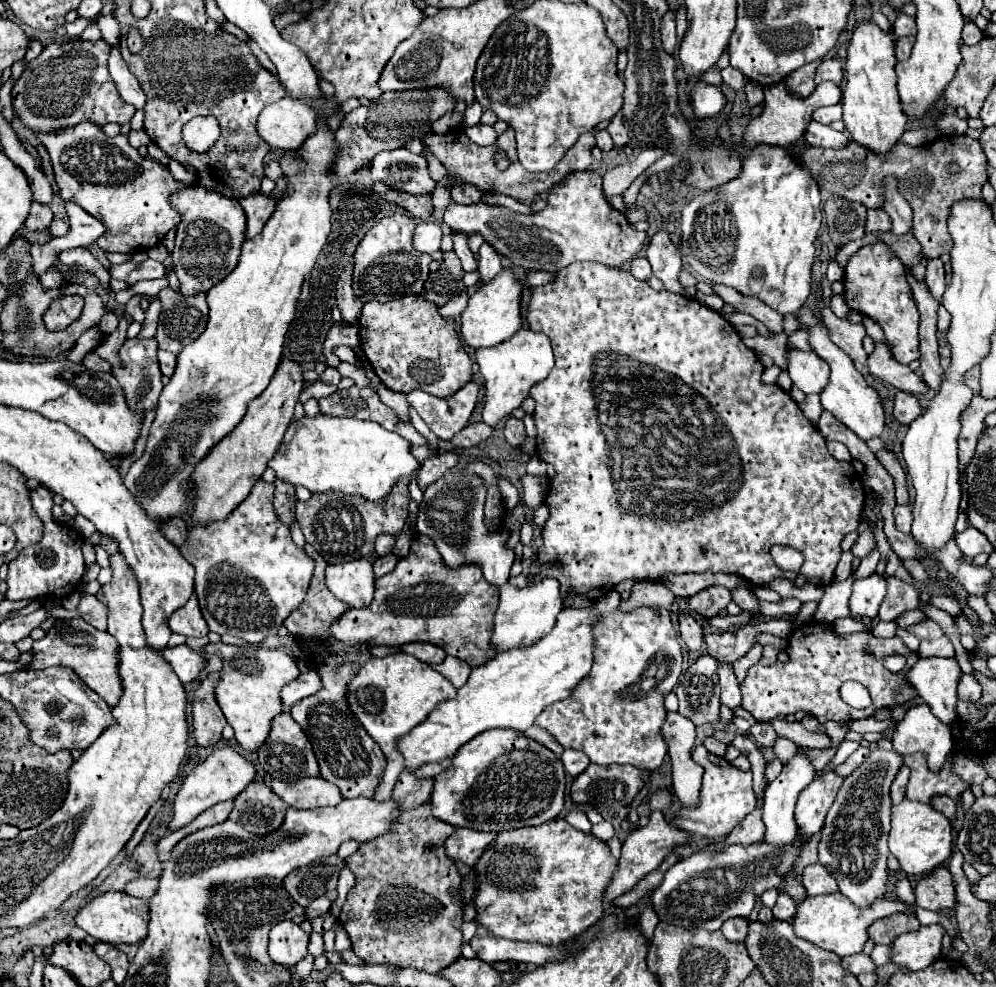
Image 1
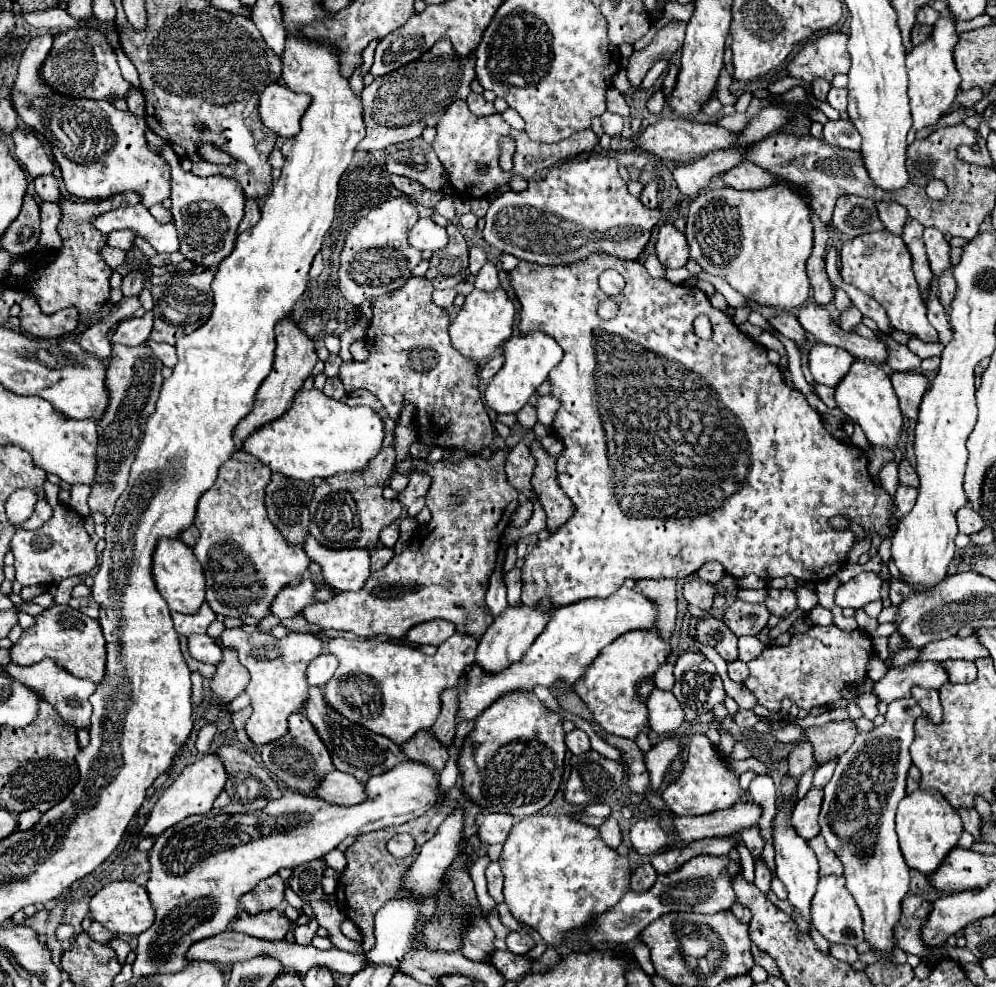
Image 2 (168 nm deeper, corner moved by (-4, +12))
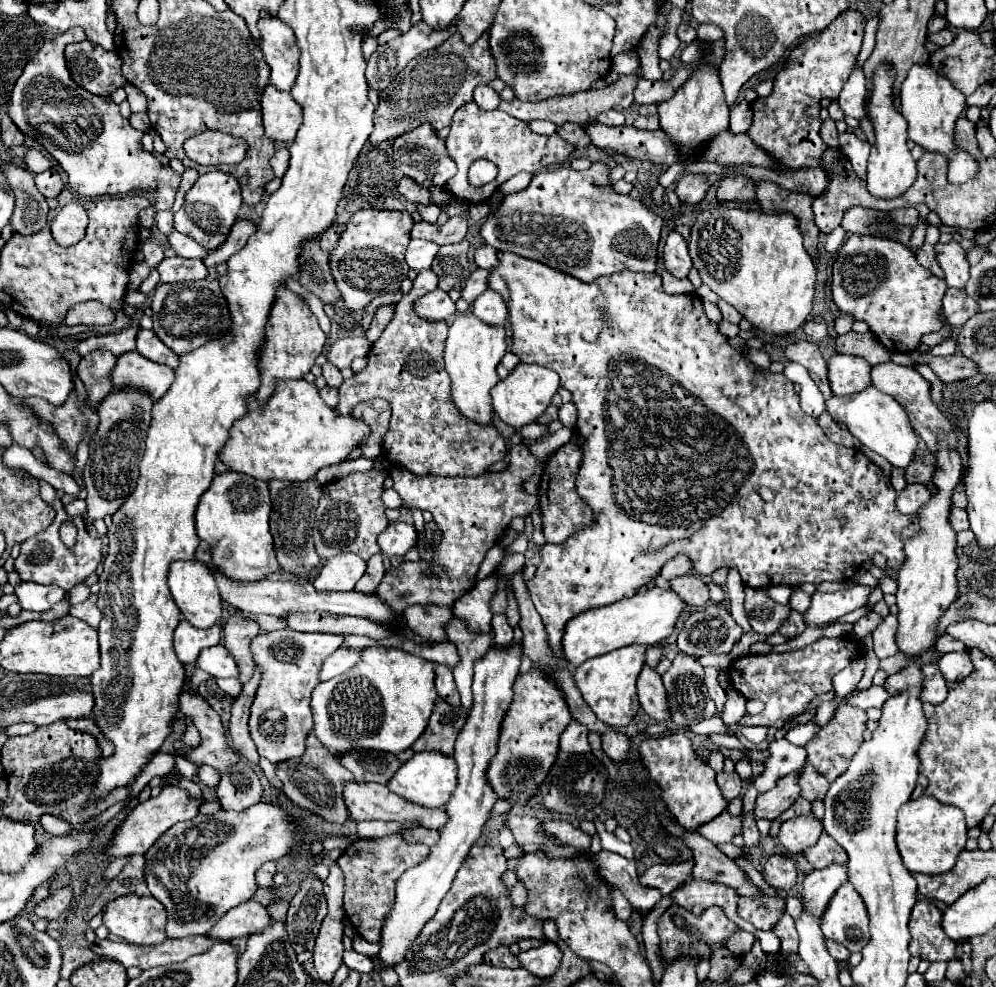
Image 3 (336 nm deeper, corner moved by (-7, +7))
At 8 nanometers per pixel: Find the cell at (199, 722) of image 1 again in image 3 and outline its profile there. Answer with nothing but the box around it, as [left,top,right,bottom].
[223,613,261,683]

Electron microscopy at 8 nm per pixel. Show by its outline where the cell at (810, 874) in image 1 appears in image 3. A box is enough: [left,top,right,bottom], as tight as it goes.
[803,833,847,869]

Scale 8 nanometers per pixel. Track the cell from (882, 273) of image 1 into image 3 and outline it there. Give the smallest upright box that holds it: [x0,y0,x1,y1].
[831,235,947,353]

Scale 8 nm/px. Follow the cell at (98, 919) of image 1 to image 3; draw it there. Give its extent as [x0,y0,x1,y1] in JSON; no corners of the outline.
[103,893,167,945]

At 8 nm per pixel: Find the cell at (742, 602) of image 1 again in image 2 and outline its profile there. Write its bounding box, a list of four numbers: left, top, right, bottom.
[766,590,796,616]

